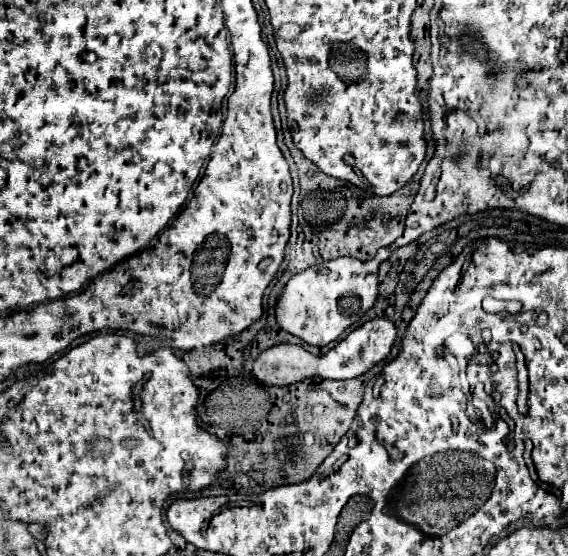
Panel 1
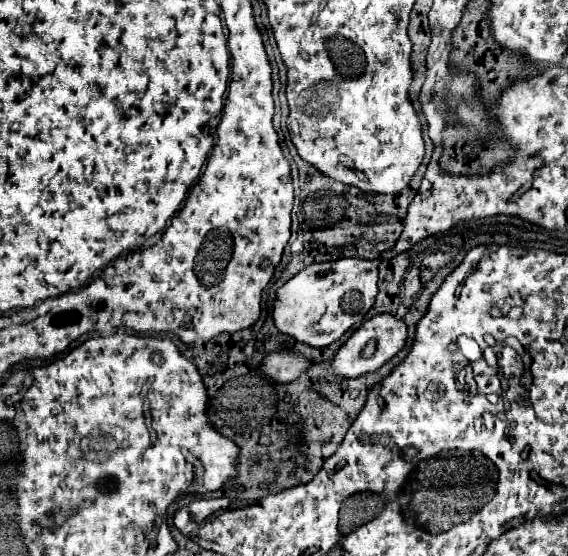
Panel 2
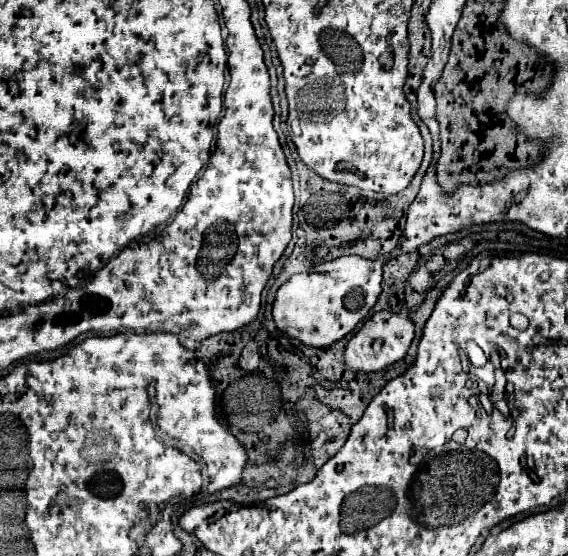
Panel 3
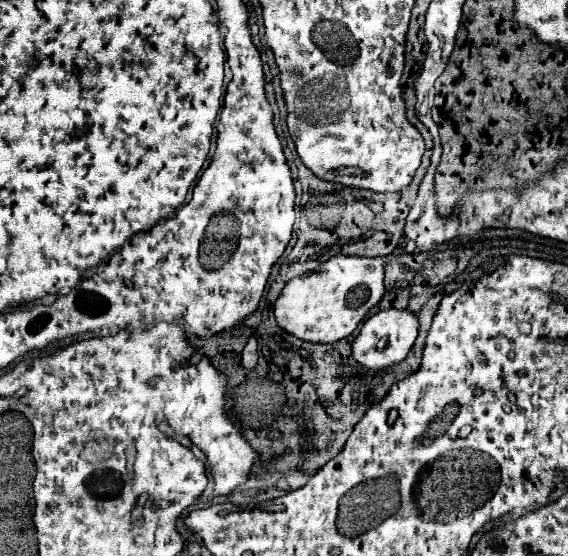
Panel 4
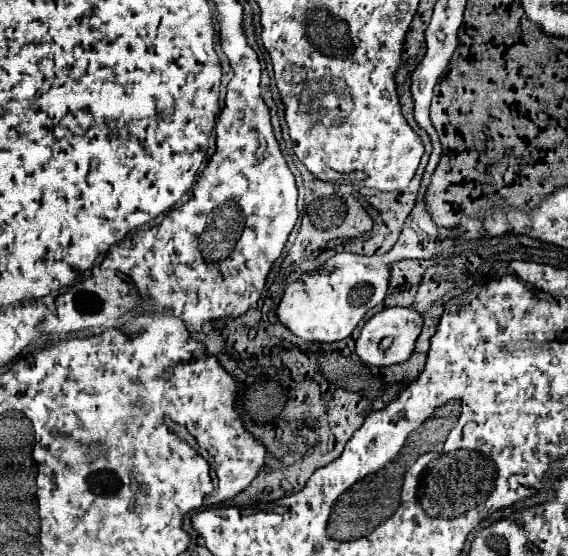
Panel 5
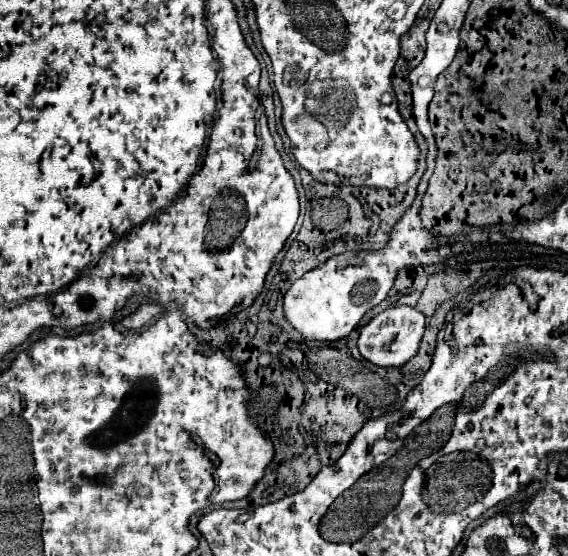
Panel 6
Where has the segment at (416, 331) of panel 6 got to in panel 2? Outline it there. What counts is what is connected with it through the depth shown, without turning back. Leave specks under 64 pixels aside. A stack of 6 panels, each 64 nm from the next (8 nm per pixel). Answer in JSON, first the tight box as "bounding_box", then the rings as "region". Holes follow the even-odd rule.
{"bounding_box":[332,314,408,378],"region":[[[376,314],[374,318],[366,320],[346,340],[346,344],[336,352],[336,356],[332,360],[332,368],[338,376],[344,376],[344,378],[358,378],[362,374],[374,372],[380,366],[384,366],[390,358],[394,358],[406,346],[406,338],[408,338],[408,328],[406,328],[404,320],[400,320],[392,314]]]}

